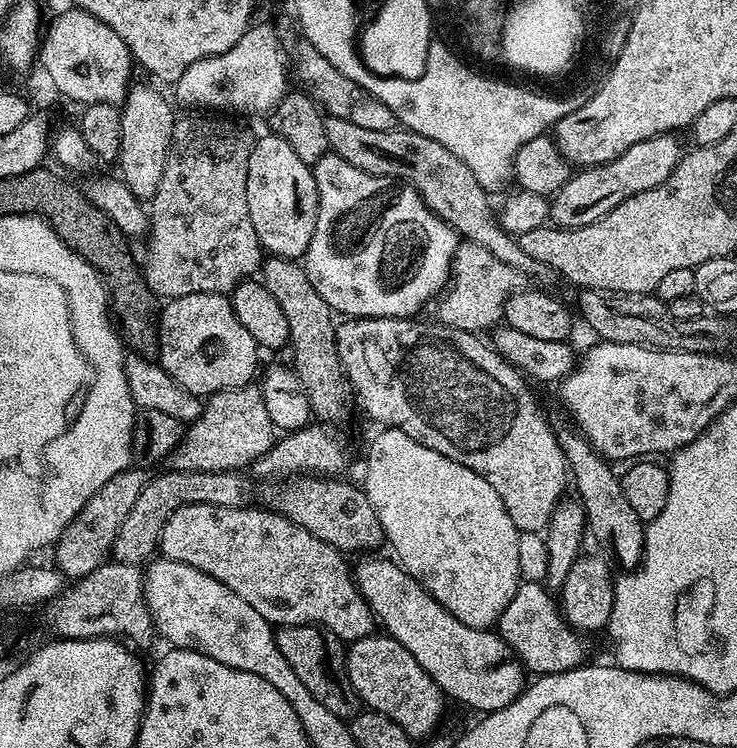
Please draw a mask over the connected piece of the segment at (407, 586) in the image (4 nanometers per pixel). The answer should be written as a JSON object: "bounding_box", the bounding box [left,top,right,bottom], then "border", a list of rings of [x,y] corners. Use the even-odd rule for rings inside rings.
{"bounding_box":[355,554,526,714],"border":[[[376,554],[369,555],[361,559],[364,561],[360,565],[355,565],[356,586],[364,595],[364,601],[372,607],[372,615],[376,617],[379,627],[387,635],[402,642],[402,646],[406,646],[410,654],[414,654],[418,666],[422,666],[422,670],[426,670],[426,674],[434,678],[434,682],[444,691],[449,701],[457,700],[458,703],[473,708],[476,714],[487,714],[510,706],[510,702],[514,702],[524,693],[526,669],[516,656],[516,651],[499,634],[458,622],[458,618],[454,618],[454,614],[450,614],[450,610],[446,610],[442,602],[435,600],[395,559],[379,560],[378,557]]]}

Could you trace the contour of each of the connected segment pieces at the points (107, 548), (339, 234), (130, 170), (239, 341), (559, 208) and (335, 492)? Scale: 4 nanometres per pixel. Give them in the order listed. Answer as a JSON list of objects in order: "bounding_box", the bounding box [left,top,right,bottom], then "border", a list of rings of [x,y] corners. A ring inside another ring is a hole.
[{"bounding_box":[54,466,151,582],"border":[[[130,466],[121,474],[110,478],[102,489],[89,498],[86,506],[68,524],[54,545],[54,566],[72,582],[88,576],[107,561],[118,530],[131,514],[134,503],[151,480],[151,473],[140,466]]]},{"bounding_box":[302,154,462,318],"border":[[[335,154],[316,161],[312,177],[318,190],[318,218],[302,263],[314,290],[326,298],[333,313],[344,318],[412,318],[423,304],[431,305],[445,291],[452,275],[452,259],[462,240],[441,216],[428,209],[416,188],[402,180],[358,170]]]},{"bounding_box":[118,88,178,202],"border":[[[136,88],[129,91],[128,97],[120,108],[120,117],[122,118],[122,150],[118,157],[118,175],[126,186],[140,200],[150,202],[154,194],[158,194],[158,185],[162,183],[162,174],[166,170],[168,153],[172,151],[172,135],[176,129],[178,113],[175,112],[173,101],[163,96],[156,88]]]},{"bounding_box":[158,292,257,398],"border":[[[223,292],[174,297],[160,308],[158,363],[174,382],[186,386],[190,394],[207,398],[218,391],[251,385],[257,375],[256,352],[254,338],[250,338],[232,309],[231,299]]]},{"bounding_box":[550,134,682,228],"border":[[[672,134],[646,138],[646,142],[638,142],[638,146],[630,146],[626,154],[614,158],[605,164],[584,166],[577,174],[569,175],[567,182],[556,192],[550,204],[550,220],[558,228],[577,228],[590,226],[590,222],[598,222],[614,206],[618,206],[626,198],[634,198],[634,194],[642,194],[642,190],[650,190],[666,178],[678,166],[682,155],[682,147]]]},{"bounding_box":[268,474,385,554],"border":[[[301,474],[295,478],[288,478],[277,492],[272,492],[268,496],[271,511],[280,513],[288,520],[293,520],[298,526],[310,530],[314,538],[334,546],[337,552],[351,554],[351,552],[364,552],[360,554],[372,554],[377,551],[376,547],[385,543],[384,530],[378,520],[378,514],[374,506],[368,500],[368,495],[364,493],[363,487],[347,484],[344,478],[325,478],[315,474]]]}]

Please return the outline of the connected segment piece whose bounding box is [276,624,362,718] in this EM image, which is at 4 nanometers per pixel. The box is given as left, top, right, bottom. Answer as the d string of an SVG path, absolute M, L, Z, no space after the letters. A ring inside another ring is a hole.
M290 624L276 632L276 640L283 657L318 702L327 710L345 718L351 718L361 711L362 701L348 677L346 644L328 628L319 624Z

